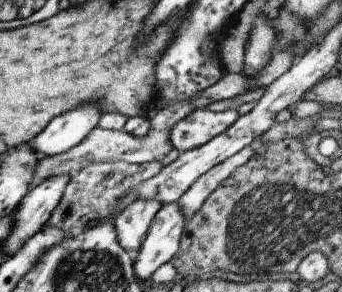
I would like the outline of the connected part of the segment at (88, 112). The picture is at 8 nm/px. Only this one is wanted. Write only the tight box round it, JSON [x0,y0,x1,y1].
[31,103,101,158]

